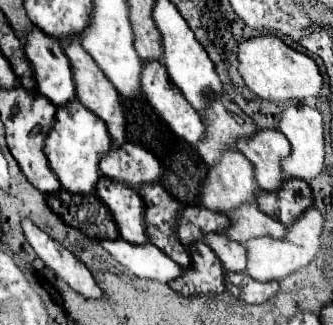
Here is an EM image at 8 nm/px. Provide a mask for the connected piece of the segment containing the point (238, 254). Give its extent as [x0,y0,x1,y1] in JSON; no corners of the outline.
[203,232,247,272]

